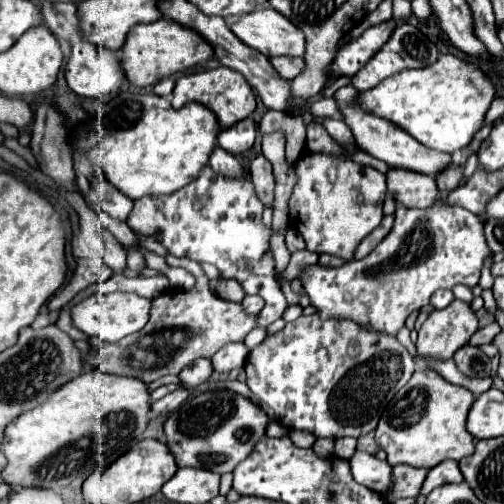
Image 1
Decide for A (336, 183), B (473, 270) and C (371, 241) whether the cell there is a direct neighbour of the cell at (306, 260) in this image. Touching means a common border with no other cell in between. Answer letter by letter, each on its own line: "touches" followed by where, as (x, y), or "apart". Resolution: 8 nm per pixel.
A: touches (312, 252)
B: touches (307, 268)
C: apart

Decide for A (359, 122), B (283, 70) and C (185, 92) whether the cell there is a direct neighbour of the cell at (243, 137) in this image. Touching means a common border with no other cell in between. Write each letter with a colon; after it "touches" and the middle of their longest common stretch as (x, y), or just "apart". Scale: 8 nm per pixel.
A: apart
B: apart
C: touches (235, 123)

